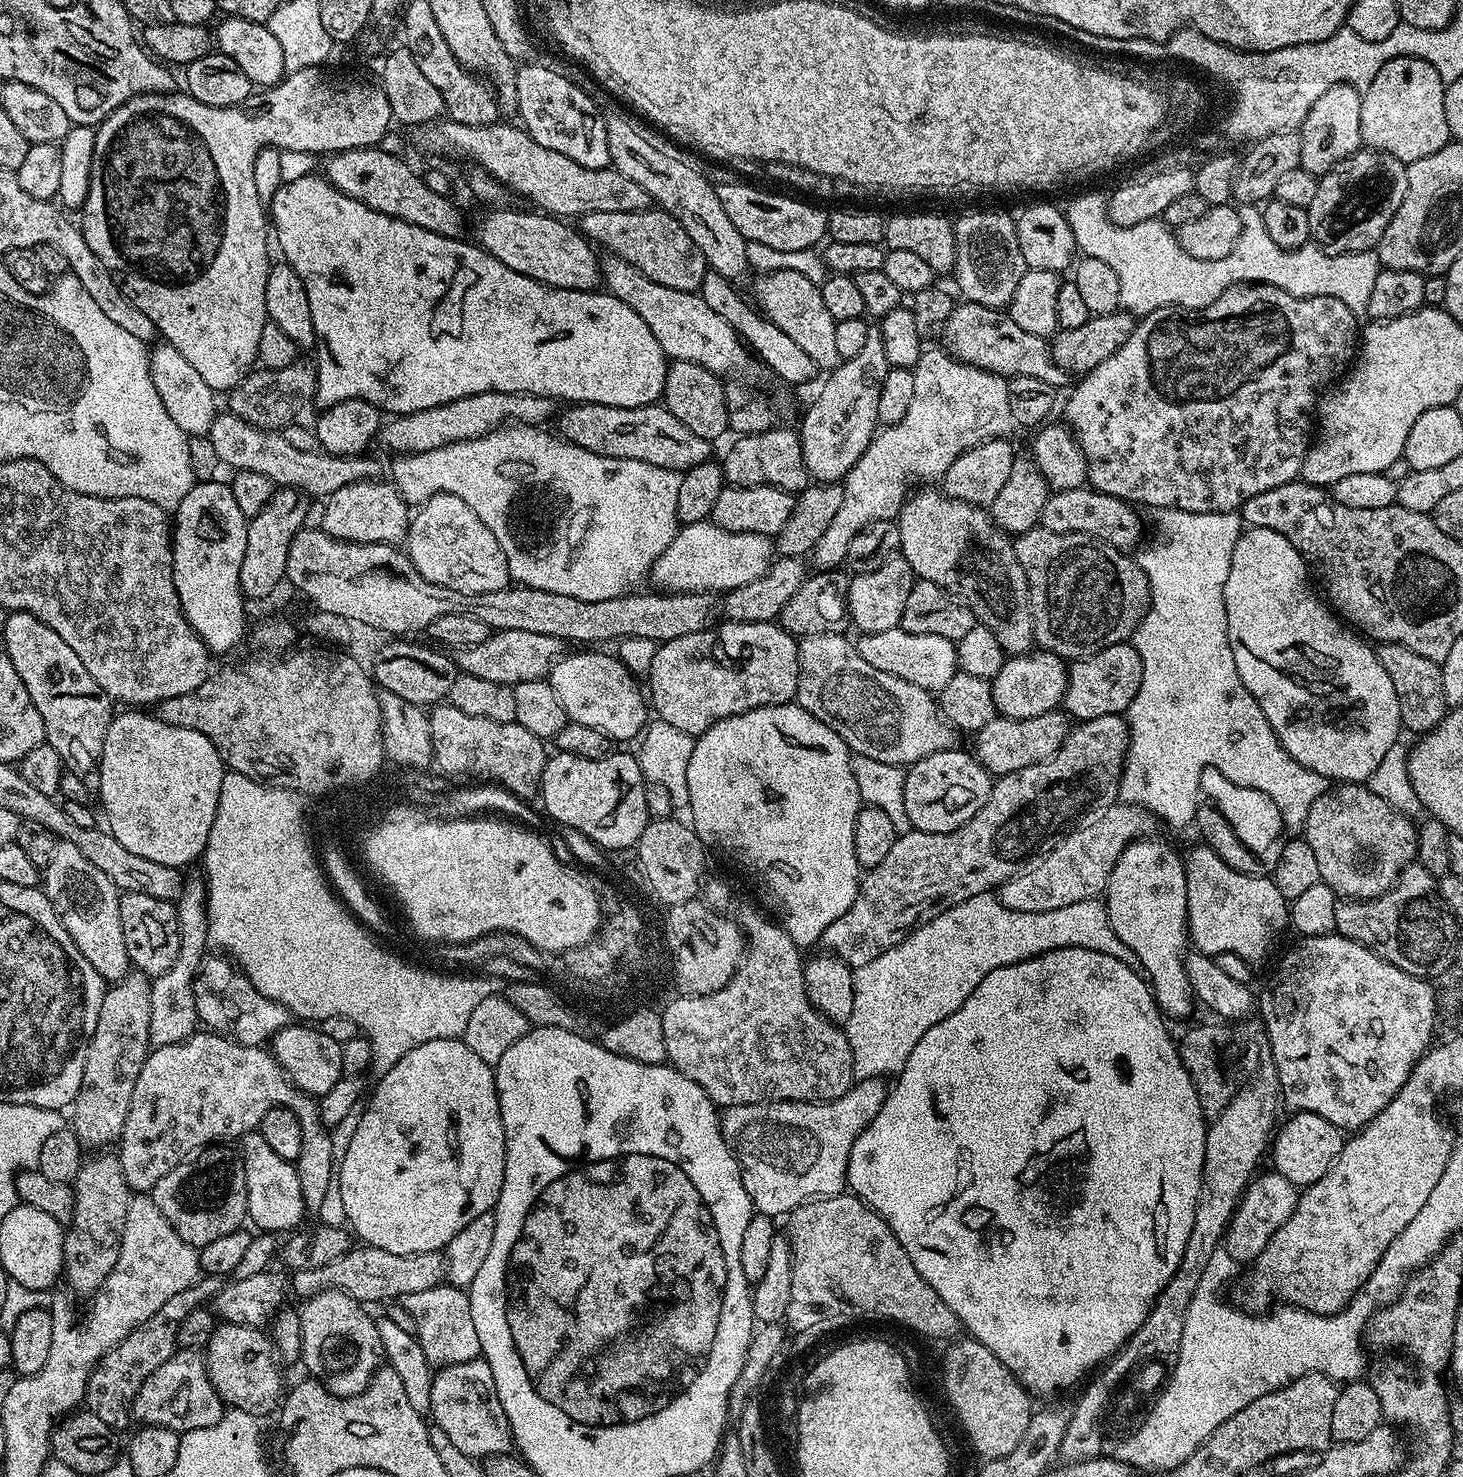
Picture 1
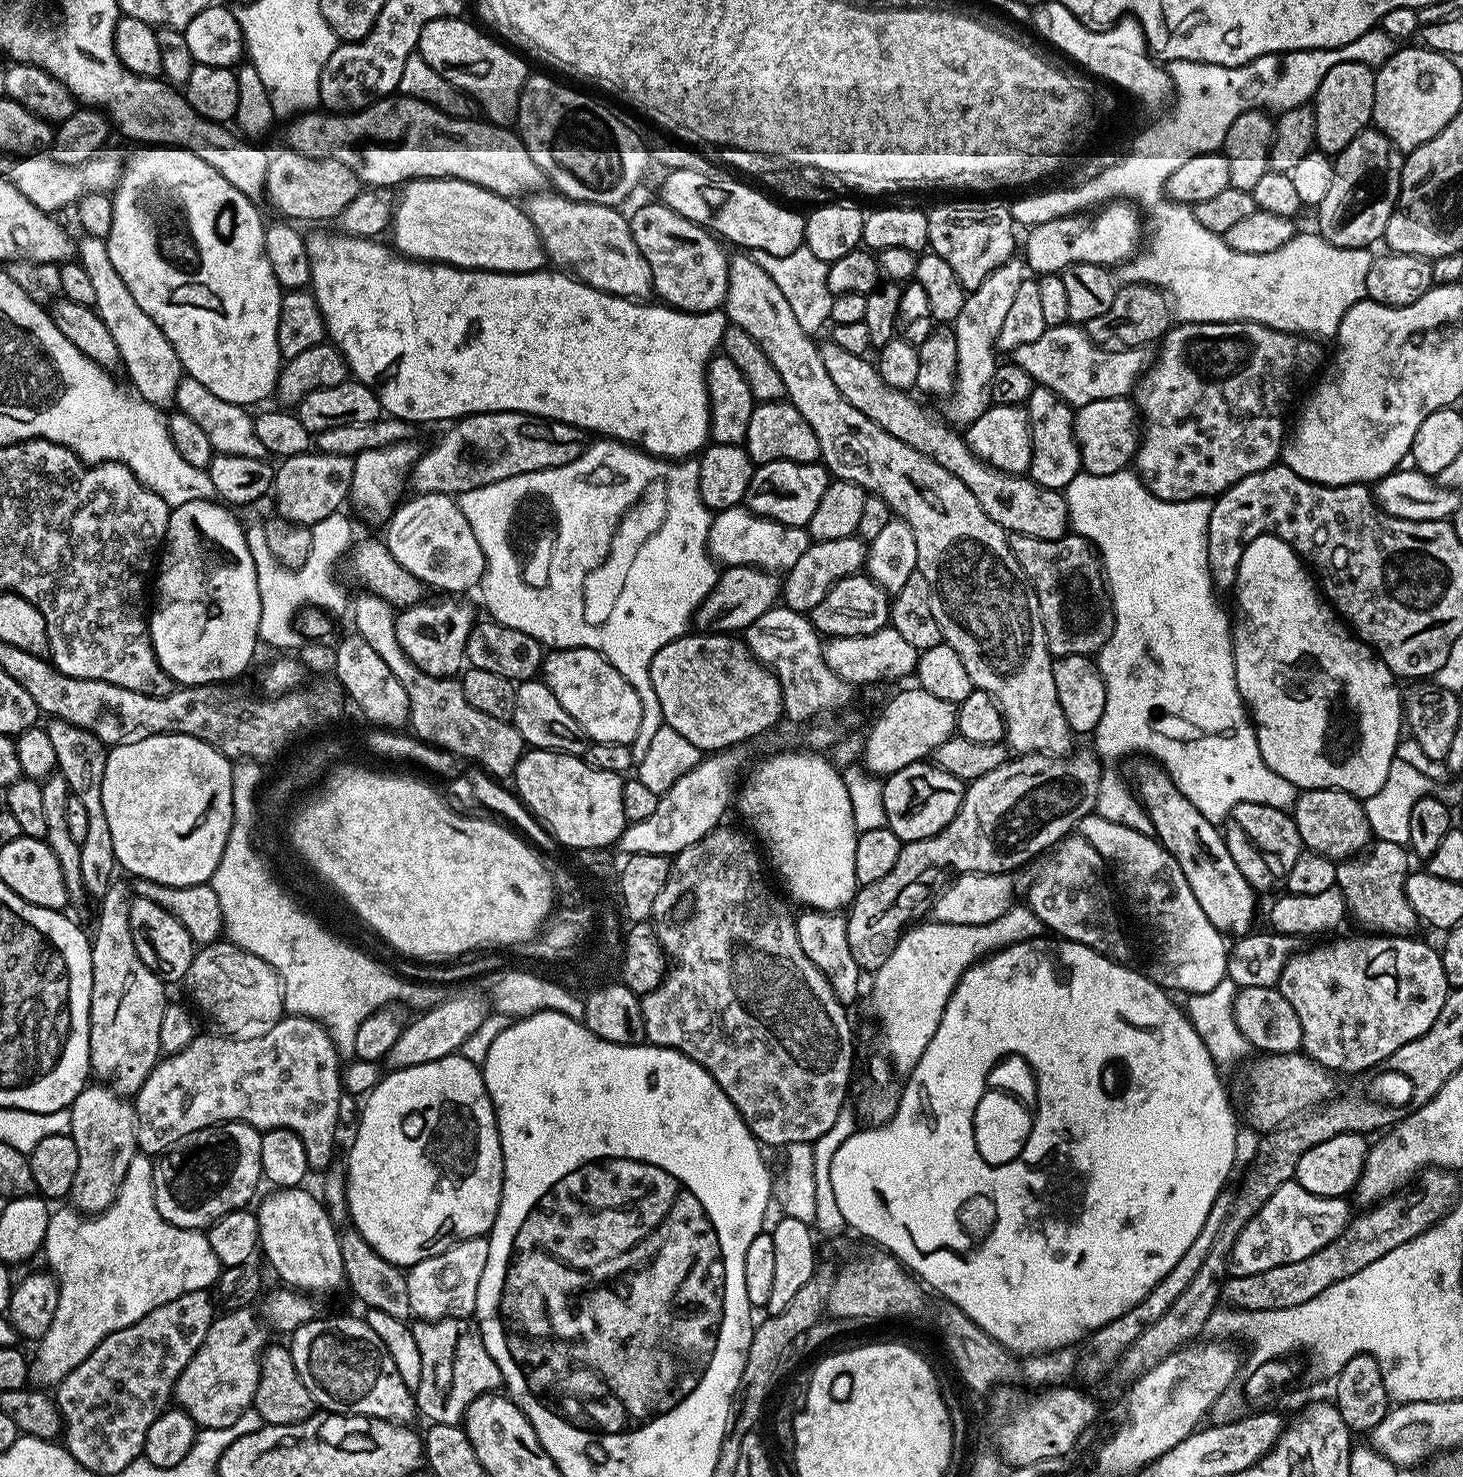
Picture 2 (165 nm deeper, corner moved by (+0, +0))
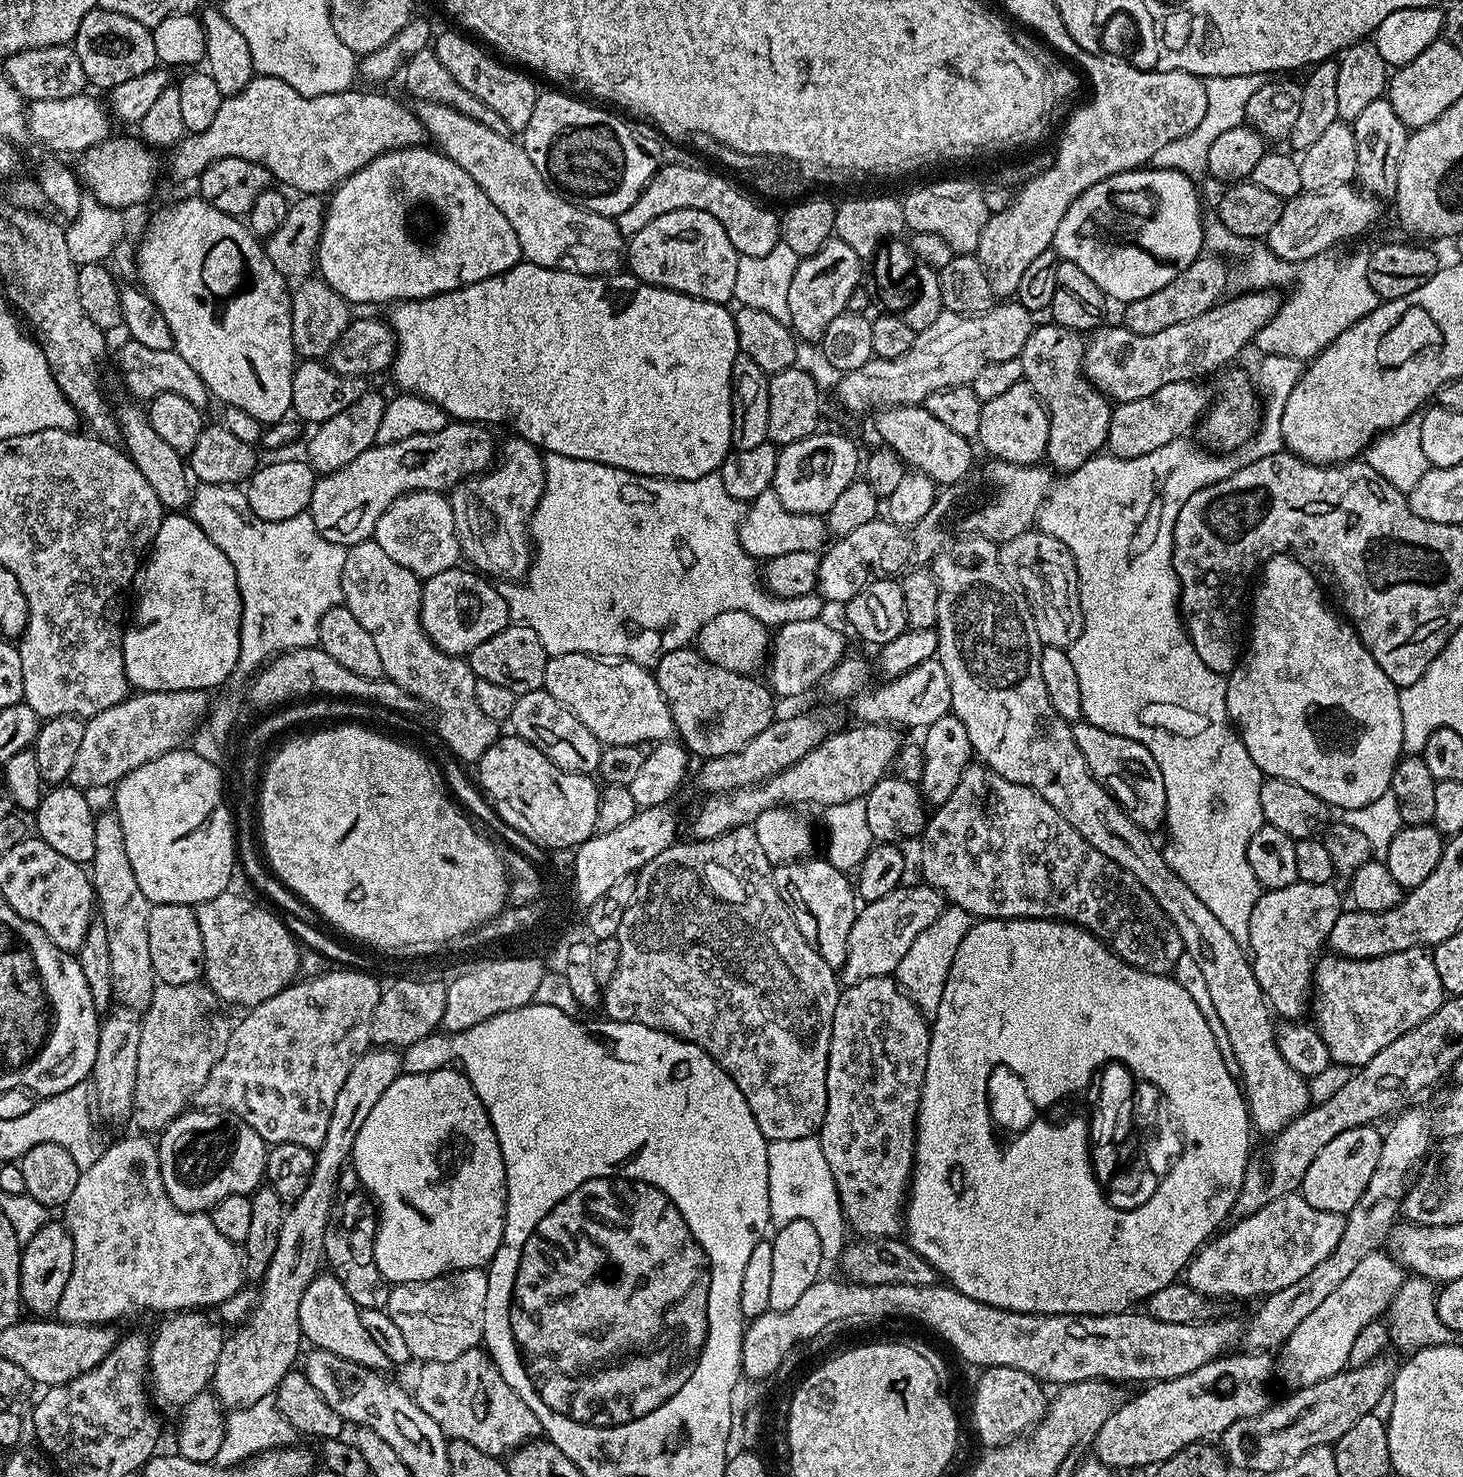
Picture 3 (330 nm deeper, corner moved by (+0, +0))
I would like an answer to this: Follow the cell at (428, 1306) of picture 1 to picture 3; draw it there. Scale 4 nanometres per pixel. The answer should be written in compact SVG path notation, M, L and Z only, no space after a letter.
M483 1347L466 1350L450 1362L421 1363L419 1368L415 1402L438 1422L445 1437L470 1442L470 1446L478 1446L478 1450L500 1458L541 1435L534 1410L502 1378L498 1366Z

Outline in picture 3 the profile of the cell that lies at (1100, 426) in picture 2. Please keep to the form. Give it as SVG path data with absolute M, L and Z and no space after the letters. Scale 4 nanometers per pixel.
M1194 380L1170 382L1146 398L1134 402L1117 403L1112 409L1110 430L1106 445L1107 455L1118 458L1138 458L1166 446L1171 440L1179 440L1189 435L1188 431L1197 427L1198 421L1207 412L1210 403L1210 392L1203 388L1203 383Z

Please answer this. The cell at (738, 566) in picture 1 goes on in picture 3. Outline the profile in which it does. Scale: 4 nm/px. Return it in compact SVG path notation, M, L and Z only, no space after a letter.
M771 490L758 494L758 498L751 500L740 521L742 546L760 562L778 558L778 554L794 554L797 550L819 553L825 547L829 536L824 516L794 514L786 510L782 502L778 502L778 494L774 494Z

